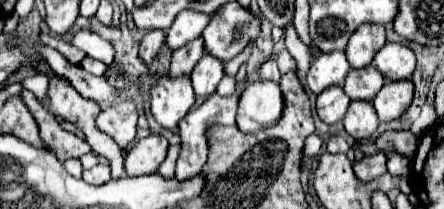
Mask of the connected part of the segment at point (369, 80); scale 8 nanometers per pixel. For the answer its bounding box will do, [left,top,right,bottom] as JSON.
[344,64,384,100]

